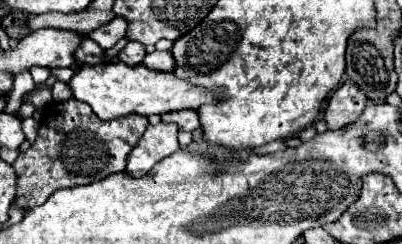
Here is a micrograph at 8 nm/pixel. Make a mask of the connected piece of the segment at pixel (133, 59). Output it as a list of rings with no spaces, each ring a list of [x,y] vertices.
[[[128,42],[128,44],[122,48],[122,52],[118,54],[118,58],[120,58],[124,64],[128,64],[128,66],[142,64],[144,56],[146,56],[146,46],[140,44],[140,42]]]

